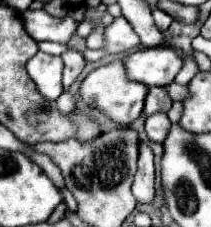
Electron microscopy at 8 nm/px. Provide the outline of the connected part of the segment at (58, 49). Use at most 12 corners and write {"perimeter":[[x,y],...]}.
{"perimeter":[[38,42],[40,52],[60,56],[68,44],[56,42]]}

